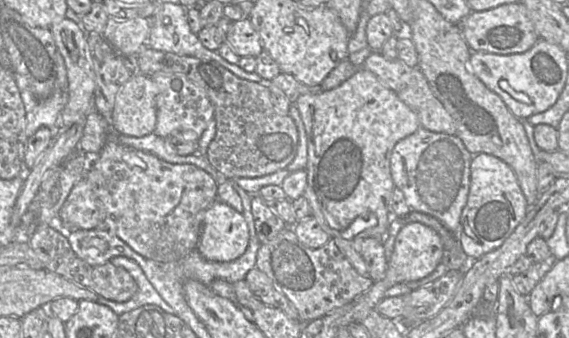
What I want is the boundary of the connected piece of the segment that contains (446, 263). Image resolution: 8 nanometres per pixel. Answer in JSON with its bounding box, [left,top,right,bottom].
[383,211,467,286]

